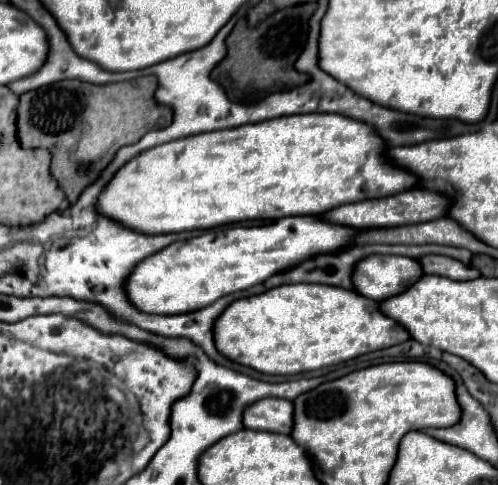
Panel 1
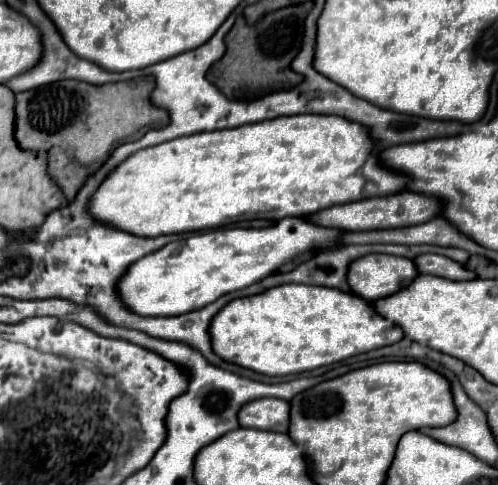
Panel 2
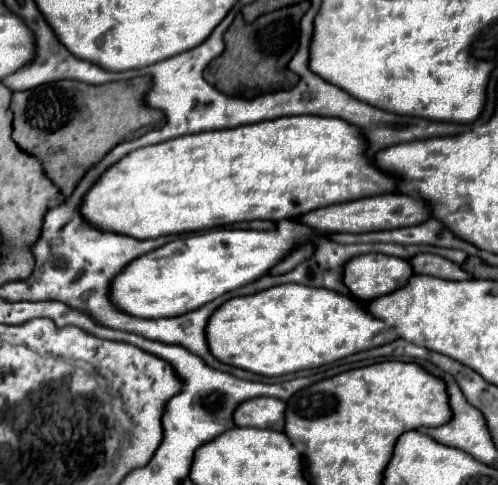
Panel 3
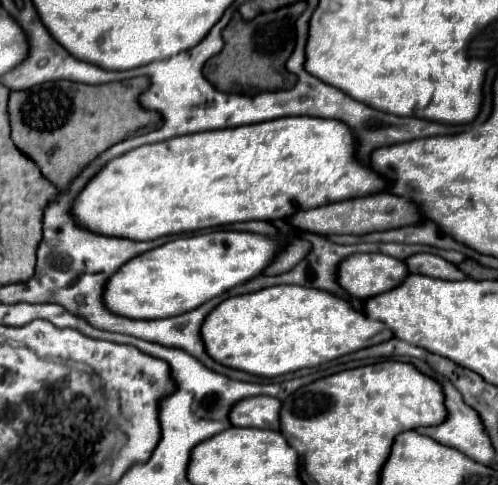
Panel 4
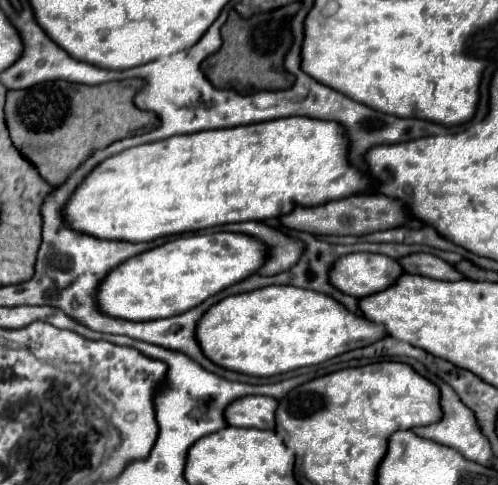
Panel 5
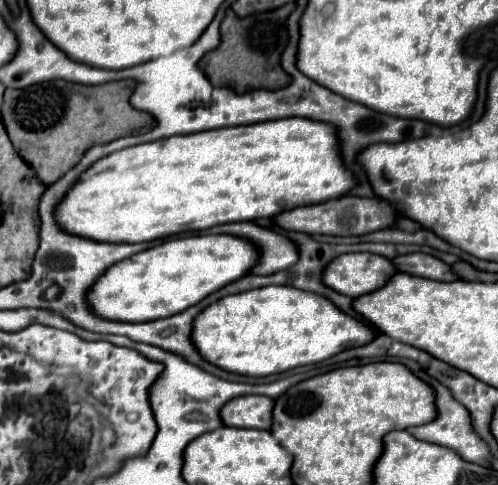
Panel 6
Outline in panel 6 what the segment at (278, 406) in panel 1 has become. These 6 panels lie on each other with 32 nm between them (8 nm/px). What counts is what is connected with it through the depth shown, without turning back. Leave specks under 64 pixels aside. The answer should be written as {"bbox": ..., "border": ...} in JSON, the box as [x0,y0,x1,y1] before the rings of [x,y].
{"bbox":[220,396,274,430],"border":[[[238,396],[224,404],[220,418],[224,426],[270,430],[274,400],[268,396]]]}

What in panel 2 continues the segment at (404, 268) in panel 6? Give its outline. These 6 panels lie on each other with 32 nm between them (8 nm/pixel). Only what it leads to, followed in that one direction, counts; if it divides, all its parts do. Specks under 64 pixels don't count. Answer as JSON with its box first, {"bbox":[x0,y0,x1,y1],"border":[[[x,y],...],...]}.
{"bbox":[414,254,476,280],"border":[[[422,254],[422,256],[416,256],[414,262],[416,262],[416,268],[420,274],[432,274],[432,276],[448,278],[448,280],[472,280],[472,278],[476,278],[474,272],[466,270],[462,264],[458,264],[446,256]]]}

